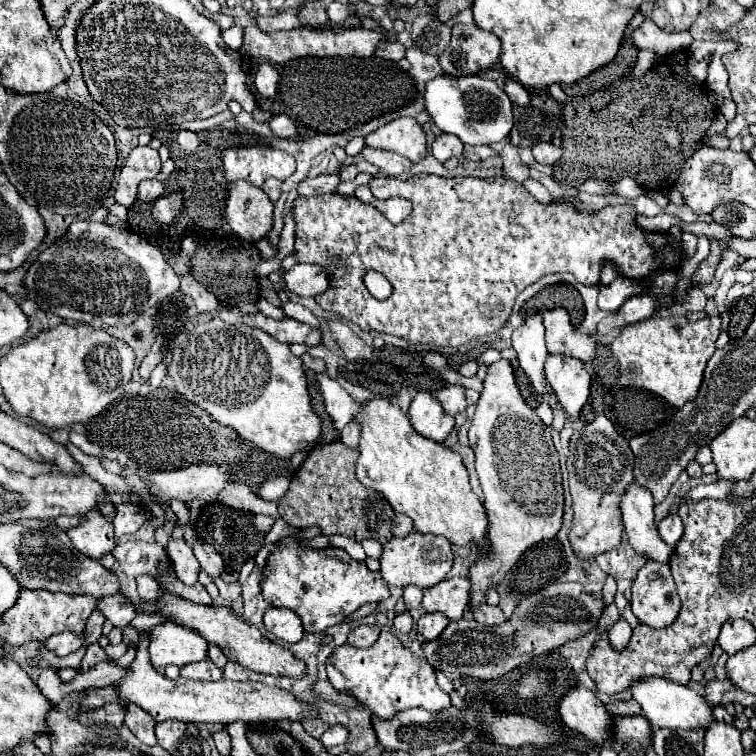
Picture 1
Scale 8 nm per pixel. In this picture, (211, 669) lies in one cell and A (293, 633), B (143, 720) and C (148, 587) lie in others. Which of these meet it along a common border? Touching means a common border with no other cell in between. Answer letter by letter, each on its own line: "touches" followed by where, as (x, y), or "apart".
A: apart
B: apart
C: apart

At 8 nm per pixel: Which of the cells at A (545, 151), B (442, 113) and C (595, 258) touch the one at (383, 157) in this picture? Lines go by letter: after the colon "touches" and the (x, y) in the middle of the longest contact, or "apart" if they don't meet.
A: apart
B: apart
C: touches (391, 176)

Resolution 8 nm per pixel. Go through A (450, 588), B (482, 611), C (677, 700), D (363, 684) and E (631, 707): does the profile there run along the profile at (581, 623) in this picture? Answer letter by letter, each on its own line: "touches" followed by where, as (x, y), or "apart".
A: touches (459, 620)
B: touches (486, 625)
C: apart
D: touches (429, 664)
E: apart

